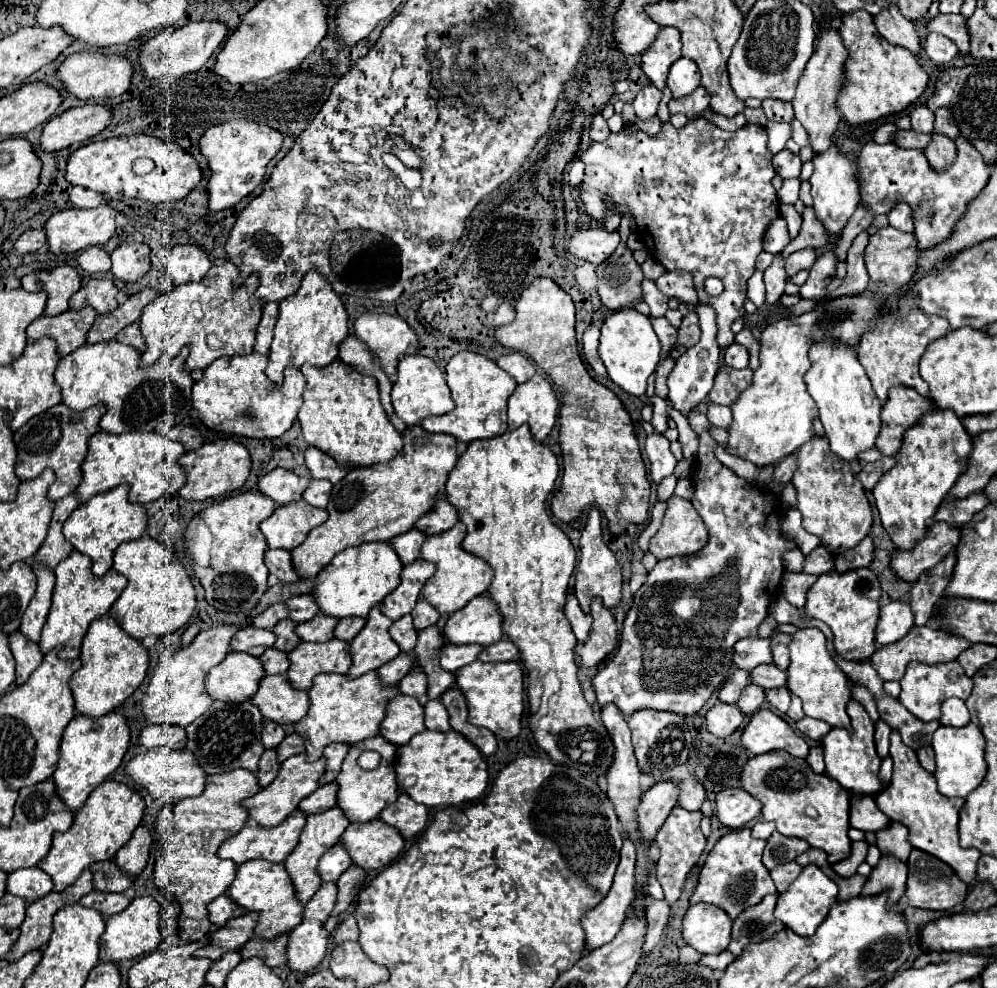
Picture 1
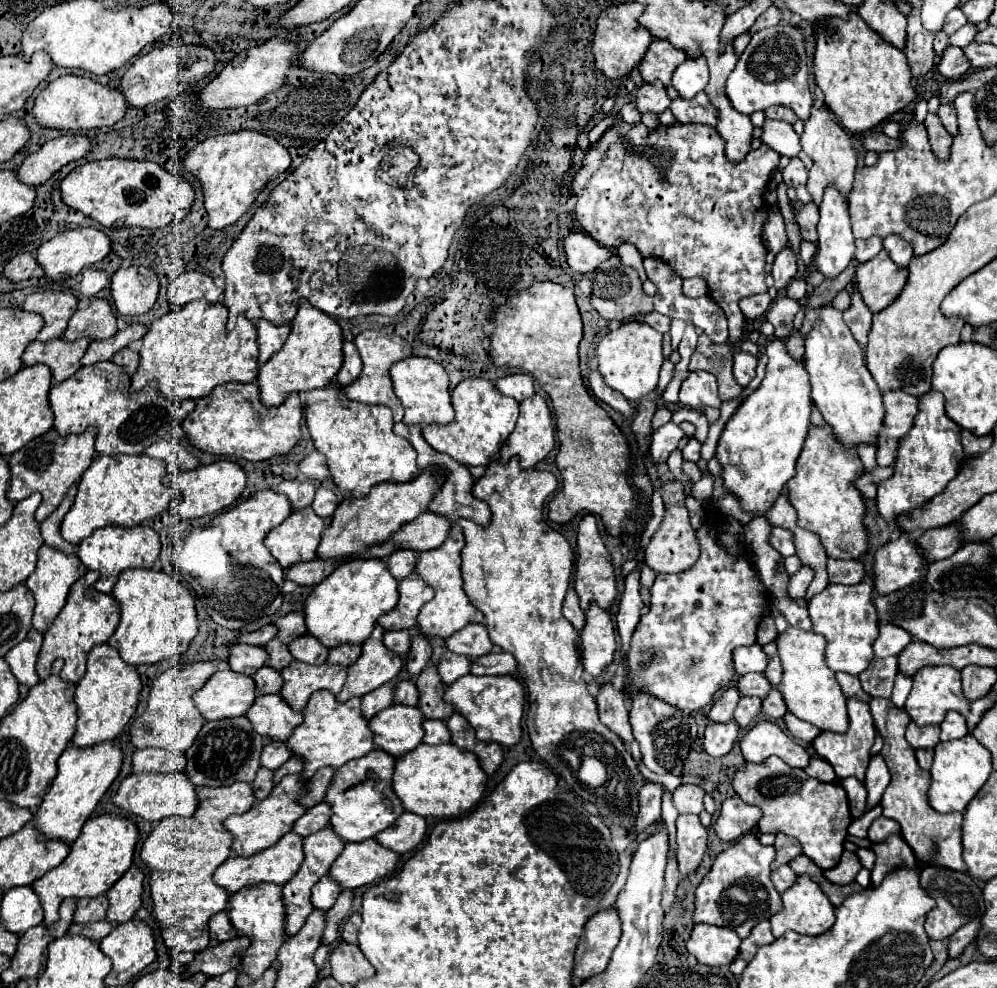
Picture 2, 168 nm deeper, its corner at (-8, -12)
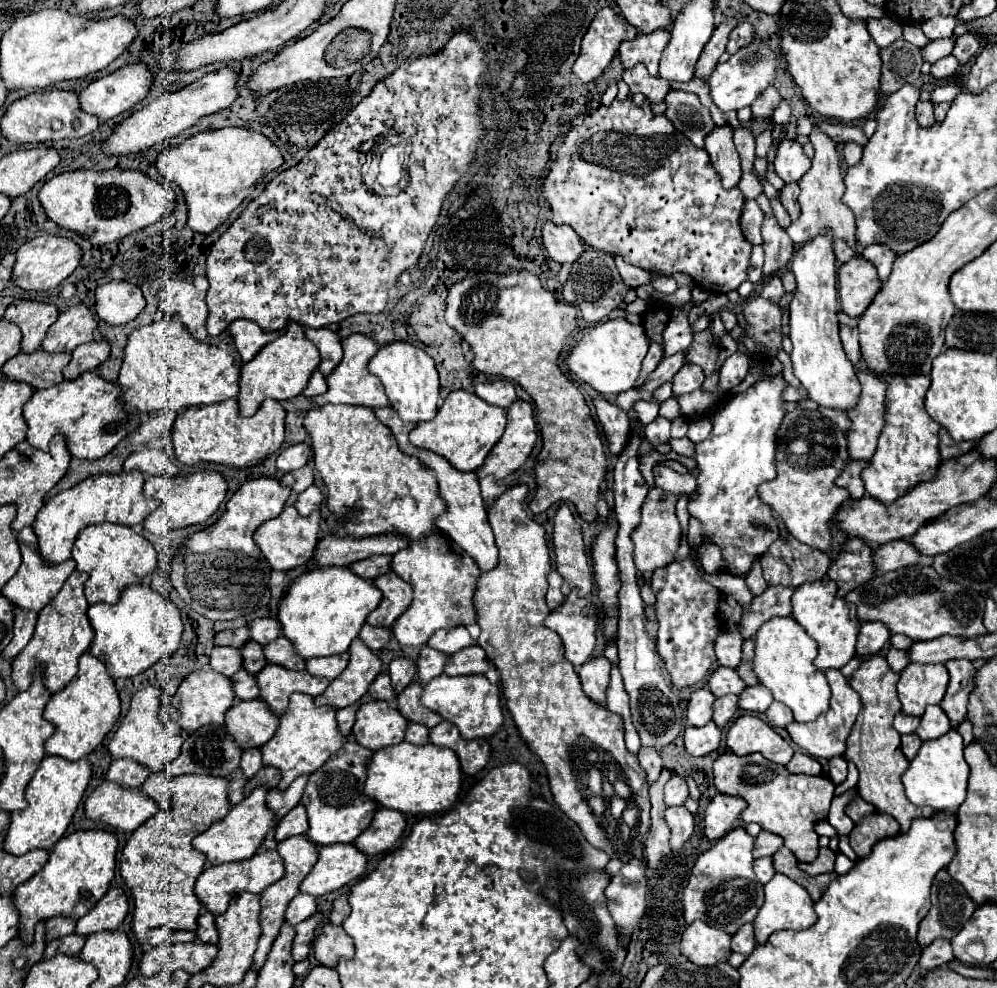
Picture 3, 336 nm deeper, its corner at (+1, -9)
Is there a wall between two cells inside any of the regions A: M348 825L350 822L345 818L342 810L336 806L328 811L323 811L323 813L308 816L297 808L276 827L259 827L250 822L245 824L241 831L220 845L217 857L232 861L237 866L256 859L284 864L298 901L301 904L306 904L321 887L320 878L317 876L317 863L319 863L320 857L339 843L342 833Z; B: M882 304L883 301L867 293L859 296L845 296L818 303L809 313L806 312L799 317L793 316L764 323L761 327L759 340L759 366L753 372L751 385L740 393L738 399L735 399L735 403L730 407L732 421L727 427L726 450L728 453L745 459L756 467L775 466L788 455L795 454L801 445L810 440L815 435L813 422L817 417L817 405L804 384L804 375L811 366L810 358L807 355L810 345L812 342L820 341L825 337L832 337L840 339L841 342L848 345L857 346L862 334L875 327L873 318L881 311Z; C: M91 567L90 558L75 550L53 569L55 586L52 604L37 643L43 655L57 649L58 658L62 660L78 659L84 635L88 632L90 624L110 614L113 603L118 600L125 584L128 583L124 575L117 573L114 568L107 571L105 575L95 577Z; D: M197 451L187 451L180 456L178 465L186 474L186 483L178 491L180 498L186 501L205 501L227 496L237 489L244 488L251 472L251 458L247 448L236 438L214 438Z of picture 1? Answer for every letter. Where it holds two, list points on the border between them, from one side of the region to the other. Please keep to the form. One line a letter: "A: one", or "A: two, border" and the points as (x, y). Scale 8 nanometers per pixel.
A: two, border (307, 816), (297, 843), (283, 863)
B: one
C: one
D: one

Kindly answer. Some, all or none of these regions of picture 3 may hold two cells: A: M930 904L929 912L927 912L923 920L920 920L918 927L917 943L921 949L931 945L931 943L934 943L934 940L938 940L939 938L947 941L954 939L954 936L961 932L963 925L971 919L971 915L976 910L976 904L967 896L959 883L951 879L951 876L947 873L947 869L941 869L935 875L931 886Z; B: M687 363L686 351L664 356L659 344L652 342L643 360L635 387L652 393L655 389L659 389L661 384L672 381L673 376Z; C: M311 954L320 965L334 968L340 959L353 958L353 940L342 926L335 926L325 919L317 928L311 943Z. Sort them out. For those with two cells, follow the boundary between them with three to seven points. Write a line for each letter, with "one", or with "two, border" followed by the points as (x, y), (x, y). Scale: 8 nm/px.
A: one
B: two, border (664, 356), (650, 372), (640, 387)
C: one

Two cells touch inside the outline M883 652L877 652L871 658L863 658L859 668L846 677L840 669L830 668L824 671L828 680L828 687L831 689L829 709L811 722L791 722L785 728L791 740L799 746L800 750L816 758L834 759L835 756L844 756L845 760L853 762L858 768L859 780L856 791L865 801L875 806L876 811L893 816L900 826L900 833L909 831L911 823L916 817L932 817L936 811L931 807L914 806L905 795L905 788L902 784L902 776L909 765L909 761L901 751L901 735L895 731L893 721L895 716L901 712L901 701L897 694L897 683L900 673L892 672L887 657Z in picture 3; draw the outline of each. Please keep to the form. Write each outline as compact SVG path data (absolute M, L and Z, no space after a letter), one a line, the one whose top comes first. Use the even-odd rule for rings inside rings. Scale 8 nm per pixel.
M877 652L871 658L863 658L859 668L848 676L849 685L861 699L861 710L846 740L845 760L858 768L859 780L856 791L865 801L875 806L876 811L893 816L900 826L900 833L909 831L916 817L932 817L936 811L931 807L914 806L905 795L902 776L909 761L901 751L901 735L895 731L893 721L901 712L901 701L897 694L900 673L892 672L887 657Z
M830 668L824 671L831 689L829 709L811 722L791 722L785 728L791 740L799 746L800 750L816 758L834 759L835 756L844 756L846 752L846 740L850 737L853 724L855 724L861 710L861 699L857 692L849 685L848 677L840 672L840 669Z

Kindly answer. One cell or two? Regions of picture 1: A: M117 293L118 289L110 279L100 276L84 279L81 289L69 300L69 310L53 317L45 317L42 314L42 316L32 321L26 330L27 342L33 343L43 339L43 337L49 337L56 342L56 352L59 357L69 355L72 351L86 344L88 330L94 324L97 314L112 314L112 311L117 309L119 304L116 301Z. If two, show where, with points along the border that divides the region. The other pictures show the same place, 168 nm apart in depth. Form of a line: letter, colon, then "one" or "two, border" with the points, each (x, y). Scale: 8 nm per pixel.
A: two, border (69, 310), (88, 305), (96, 314)

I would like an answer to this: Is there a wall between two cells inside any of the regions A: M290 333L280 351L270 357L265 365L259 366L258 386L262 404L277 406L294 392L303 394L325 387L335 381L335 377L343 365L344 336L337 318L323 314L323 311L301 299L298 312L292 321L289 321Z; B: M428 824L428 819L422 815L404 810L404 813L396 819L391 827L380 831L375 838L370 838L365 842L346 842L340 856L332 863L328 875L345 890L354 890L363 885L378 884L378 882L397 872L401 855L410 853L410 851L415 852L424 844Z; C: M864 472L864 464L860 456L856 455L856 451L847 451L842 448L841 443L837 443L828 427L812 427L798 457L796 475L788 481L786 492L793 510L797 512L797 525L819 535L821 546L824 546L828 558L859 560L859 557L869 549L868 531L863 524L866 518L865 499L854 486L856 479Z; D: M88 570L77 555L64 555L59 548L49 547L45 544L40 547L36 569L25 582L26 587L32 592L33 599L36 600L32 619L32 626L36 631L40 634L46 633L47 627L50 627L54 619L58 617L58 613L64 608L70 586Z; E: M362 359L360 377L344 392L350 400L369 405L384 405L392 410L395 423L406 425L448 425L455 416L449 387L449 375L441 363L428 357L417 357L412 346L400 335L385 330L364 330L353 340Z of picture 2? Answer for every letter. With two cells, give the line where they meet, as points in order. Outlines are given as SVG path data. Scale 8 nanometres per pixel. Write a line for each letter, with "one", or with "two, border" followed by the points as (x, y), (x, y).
A: one
B: two, border (375, 837), (384, 846), (390, 847), (400, 855)
C: one
D: one
E: two, border (412, 354), (398, 360), (389, 369), (393, 392), (402, 405), (403, 421)

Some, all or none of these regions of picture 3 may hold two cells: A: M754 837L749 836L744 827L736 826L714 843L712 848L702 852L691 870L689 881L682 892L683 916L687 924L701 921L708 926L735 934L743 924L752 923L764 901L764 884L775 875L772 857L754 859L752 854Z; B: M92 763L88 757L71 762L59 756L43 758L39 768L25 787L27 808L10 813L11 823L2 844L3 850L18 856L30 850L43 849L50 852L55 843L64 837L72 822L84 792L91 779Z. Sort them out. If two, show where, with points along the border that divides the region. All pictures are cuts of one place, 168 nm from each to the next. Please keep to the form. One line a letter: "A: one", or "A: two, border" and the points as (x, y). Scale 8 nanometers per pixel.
A: two, border (754, 859), (752, 862), (752, 872), (763, 884)
B: one

